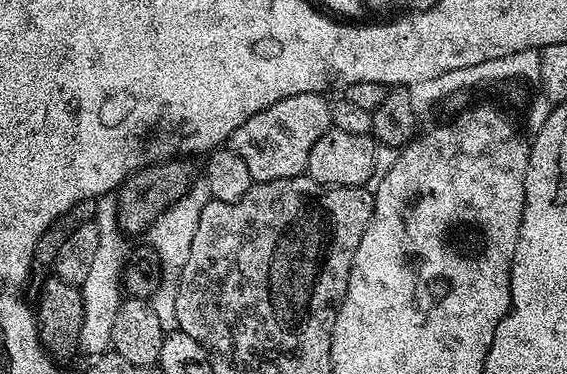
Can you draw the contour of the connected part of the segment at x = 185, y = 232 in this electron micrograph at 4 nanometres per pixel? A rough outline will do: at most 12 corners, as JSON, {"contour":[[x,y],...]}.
{"contour":[[205,180],[150,224],[162,282],[152,304],[165,334],[178,329],[178,274],[188,263],[200,211]]}

